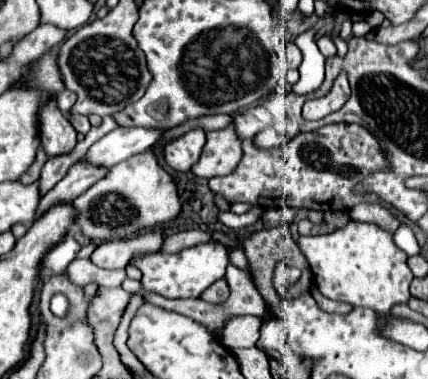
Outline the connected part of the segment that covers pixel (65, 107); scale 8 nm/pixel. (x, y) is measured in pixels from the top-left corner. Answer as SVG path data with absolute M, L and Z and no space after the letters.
M62 89L62 91L58 93L58 105L60 105L60 109L62 109L64 113L68 113L74 103L76 103L76 93L72 93L72 91L68 91L68 89Z

